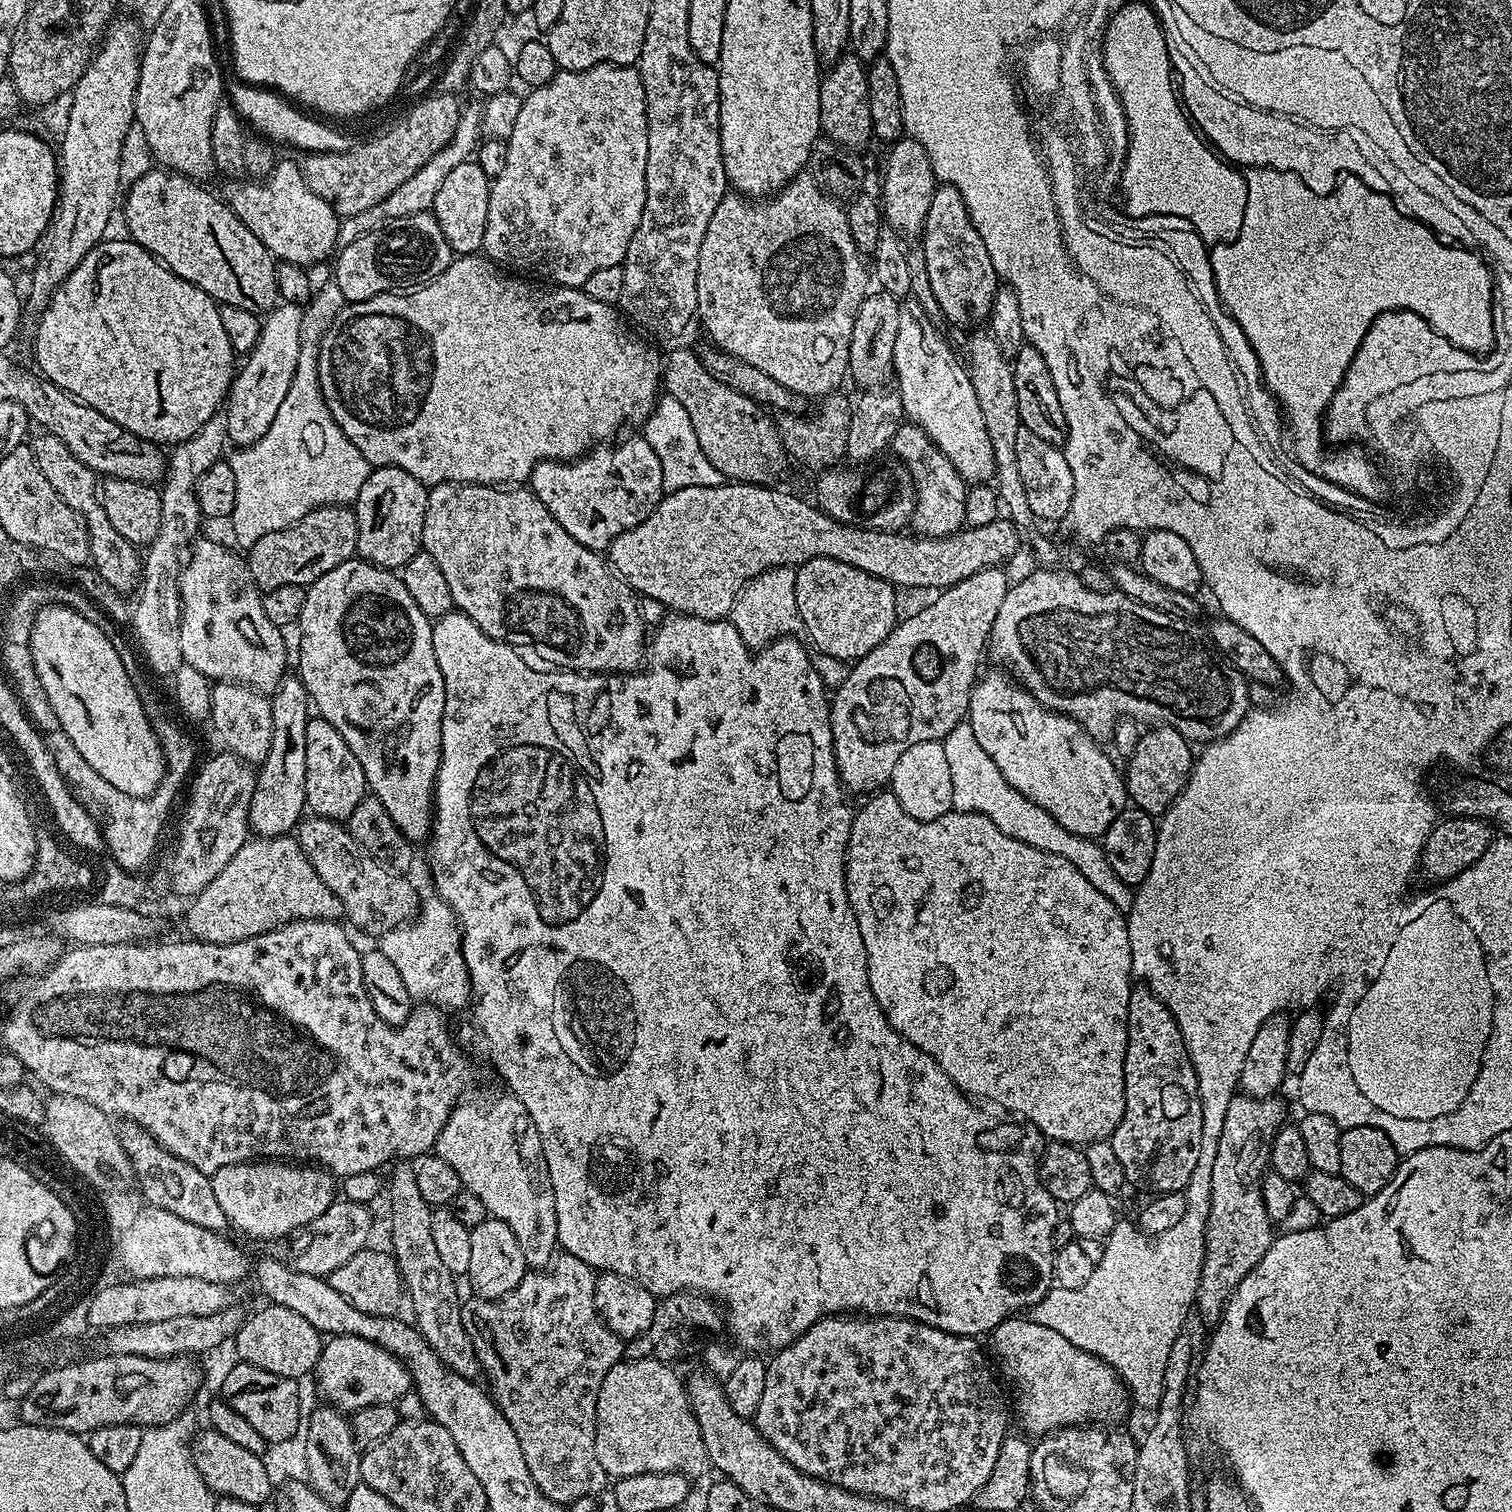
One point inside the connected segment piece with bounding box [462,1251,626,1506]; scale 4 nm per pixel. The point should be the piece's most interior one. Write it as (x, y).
(546, 1350)

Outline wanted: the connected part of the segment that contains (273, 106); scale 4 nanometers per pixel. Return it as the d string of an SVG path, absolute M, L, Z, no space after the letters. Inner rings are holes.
M235 83L227 85L227 99L245 125L249 129L257 128L255 131L265 140L271 141L272 144L276 146L289 144L292 148L301 148L301 153L304 154L313 152L349 152L354 147L354 140L351 140L348 136L343 136L338 129L331 128L328 125L331 123L301 110L295 103L289 102L275 91L254 84Z

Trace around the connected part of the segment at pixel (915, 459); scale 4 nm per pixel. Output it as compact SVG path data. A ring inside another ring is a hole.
M905 422L894 434L890 452L895 459L904 465L910 474L912 484L916 488L916 508L912 512L911 527L922 536L952 536L965 527L966 498L968 488L966 482L954 470L954 464L917 424Z

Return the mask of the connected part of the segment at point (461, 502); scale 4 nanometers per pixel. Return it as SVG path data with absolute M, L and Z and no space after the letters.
M434 484L428 488L428 501L426 502L426 522L422 526L422 538L420 539L423 551L430 554L430 558L434 558L434 562L438 562L439 568L442 569L442 575L446 578L446 583L450 586L450 598L452 599L455 611L466 614L466 618L470 618L470 622L474 622L478 626L478 630L482 630L482 634L486 634L495 640L501 640L504 644L513 646L521 646L520 644L529 644L542 659L545 660L545 665L555 666L560 670L570 672L587 672L589 674L631 674L641 667L640 659L645 659L646 656L646 636L644 640L644 631L646 625L644 619L640 616L640 600L637 593L632 591L632 587L621 580L615 572L612 571L612 565L601 553L594 552L592 549L582 546L574 538L570 538L570 534L566 534L566 530L562 530L562 526L558 526L558 522L554 518L554 514L550 514L550 510L546 510L546 506L542 506L539 498L532 493L531 487L528 486L493 486L491 484Z

